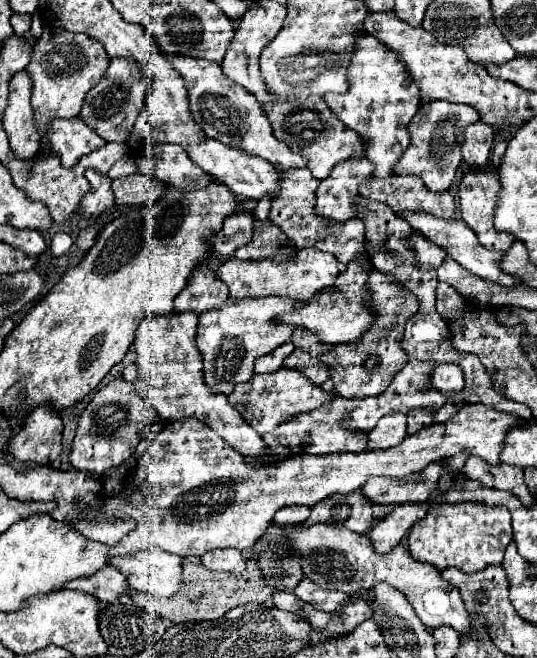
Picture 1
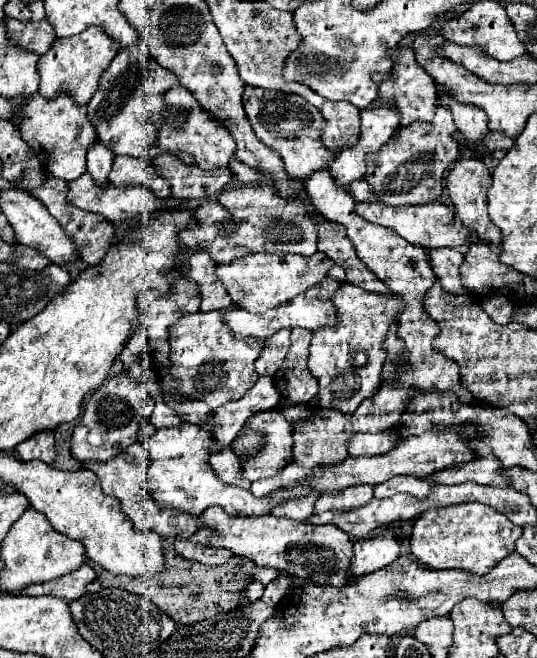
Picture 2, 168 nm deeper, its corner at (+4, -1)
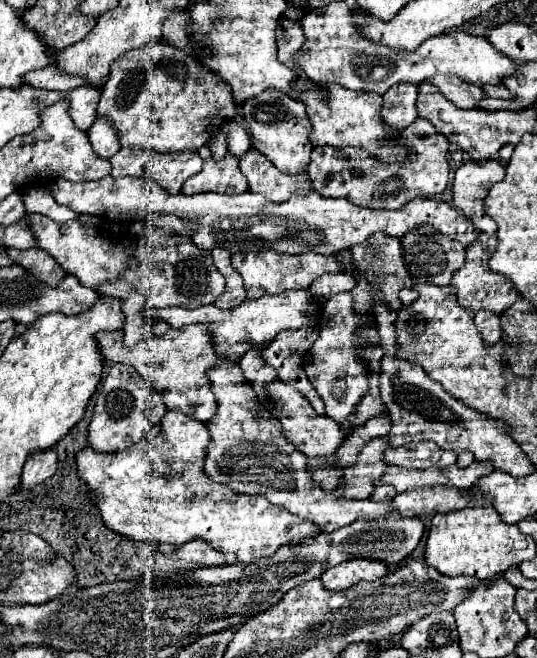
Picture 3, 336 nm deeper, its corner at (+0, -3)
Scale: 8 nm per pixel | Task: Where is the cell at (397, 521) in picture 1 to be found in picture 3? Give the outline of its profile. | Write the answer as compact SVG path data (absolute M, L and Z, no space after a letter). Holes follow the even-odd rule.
M354 558L354 560L346 560L334 568L328 568L320 580L326 584L326 588L342 592L360 580L376 580L386 574L388 574L386 562L372 560L372 558Z

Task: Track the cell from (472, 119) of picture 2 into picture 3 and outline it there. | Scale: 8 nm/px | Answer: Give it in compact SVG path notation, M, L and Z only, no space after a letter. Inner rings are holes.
M434 76L434 80L430 80L430 84L438 86L440 92L462 110L478 108L482 102L482 100L472 98L472 94L470 94L470 92L482 92L482 88L474 86L474 84L466 84L464 80L458 80L458 76Z

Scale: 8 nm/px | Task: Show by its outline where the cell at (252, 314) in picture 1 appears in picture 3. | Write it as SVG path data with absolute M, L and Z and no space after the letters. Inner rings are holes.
M188 324L182 328L170 328L162 336L156 336L150 332L148 340L142 340L132 350L126 350L126 346L122 344L122 330L98 334L98 342L100 342L102 356L108 362L122 362L122 364L136 366L140 370L140 374L158 392L170 394L168 400L170 400L172 410L178 410L200 422L210 420L218 408L218 402L212 392L212 384L208 380L208 368L212 368L212 364L220 366L226 362L236 362L236 360L216 352L214 336L206 328L206 324ZM172 394L174 394L174 398L172 398Z

